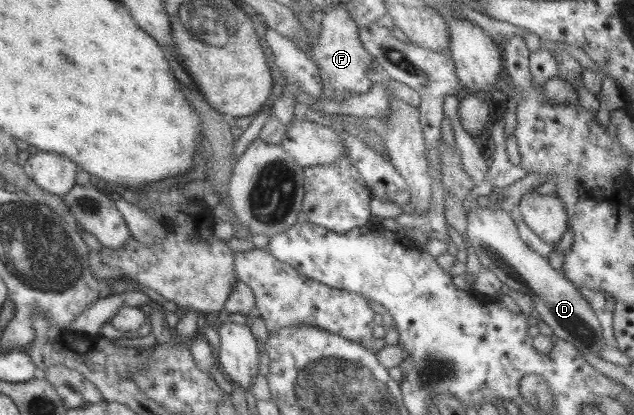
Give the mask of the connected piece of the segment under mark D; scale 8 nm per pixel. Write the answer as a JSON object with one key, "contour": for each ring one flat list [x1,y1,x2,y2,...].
{"contour":[[474,200,472,202,469,211,465,212,467,228,464,229,464,234,467,235,469,245,473,248,482,269,491,270,502,284,530,296,535,309,538,309,541,314,540,320,549,326,558,340,563,340,575,346,579,351,598,356,599,348,602,345,600,342,602,328,590,304,587,304,587,301,581,296,579,289,570,280,567,280,562,272,554,270,544,255,531,250,519,238,516,224,513,223,510,213,505,212,498,205,492,208,489,206,478,207]]}

